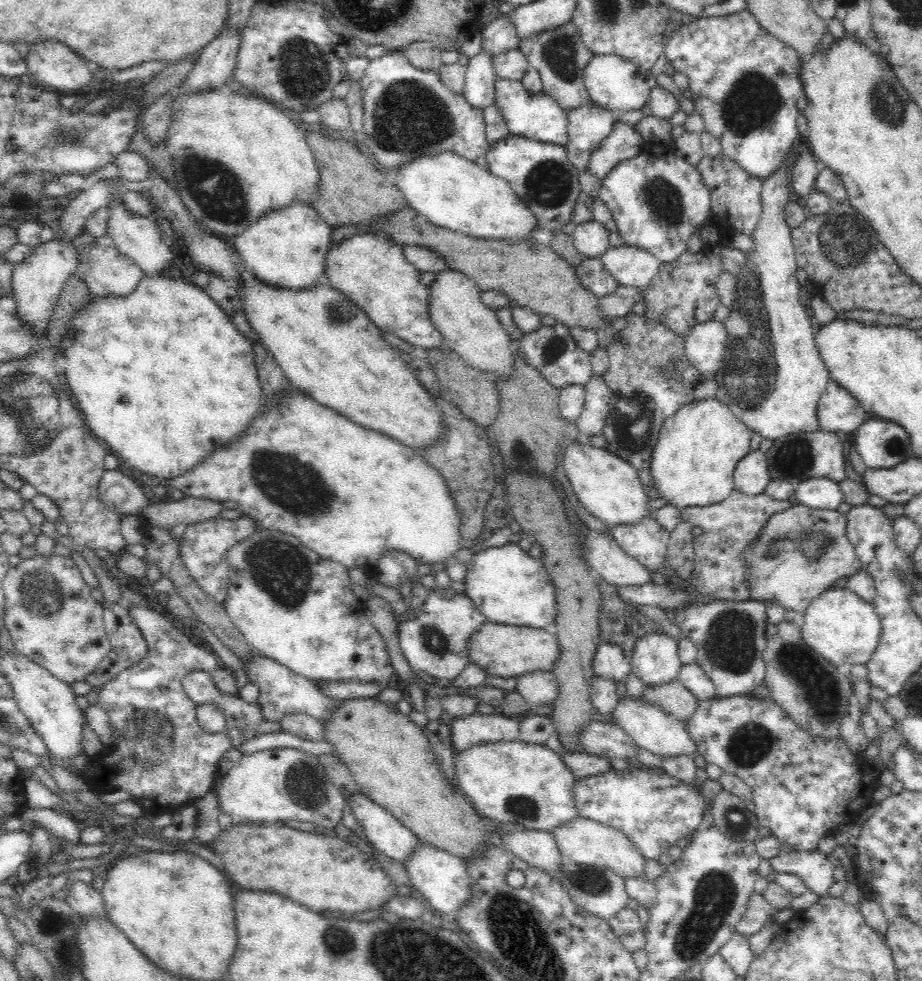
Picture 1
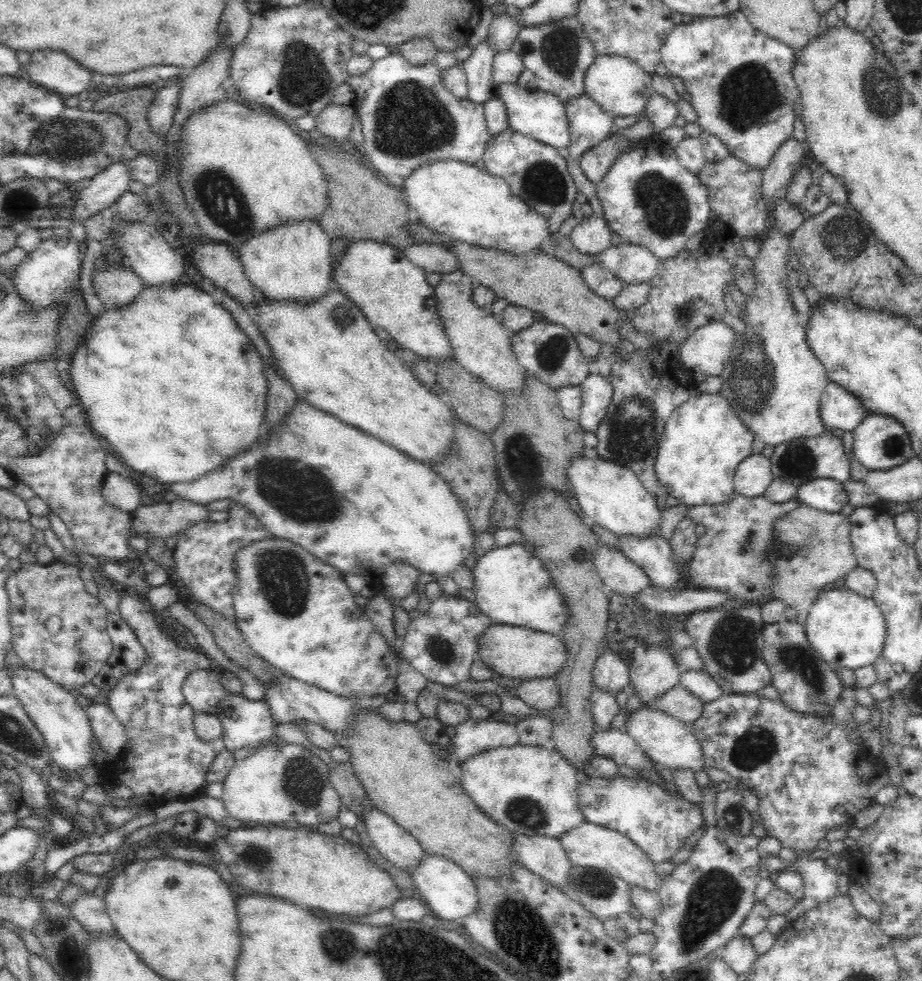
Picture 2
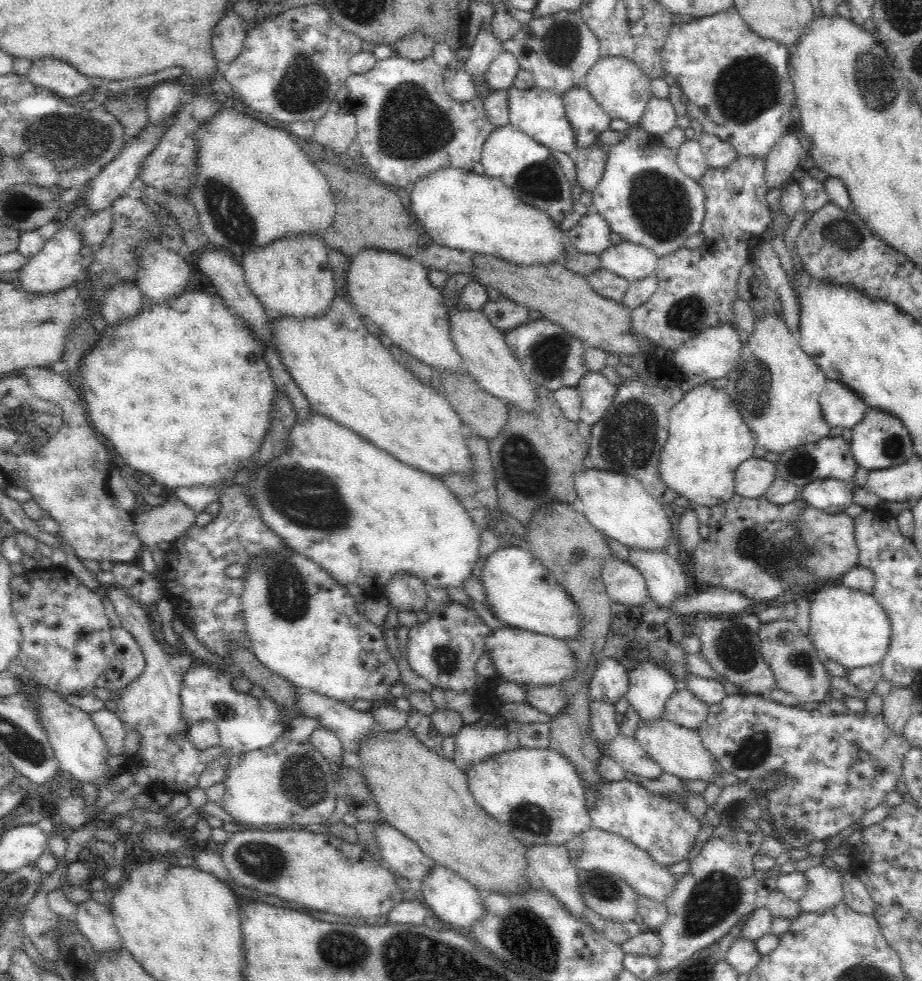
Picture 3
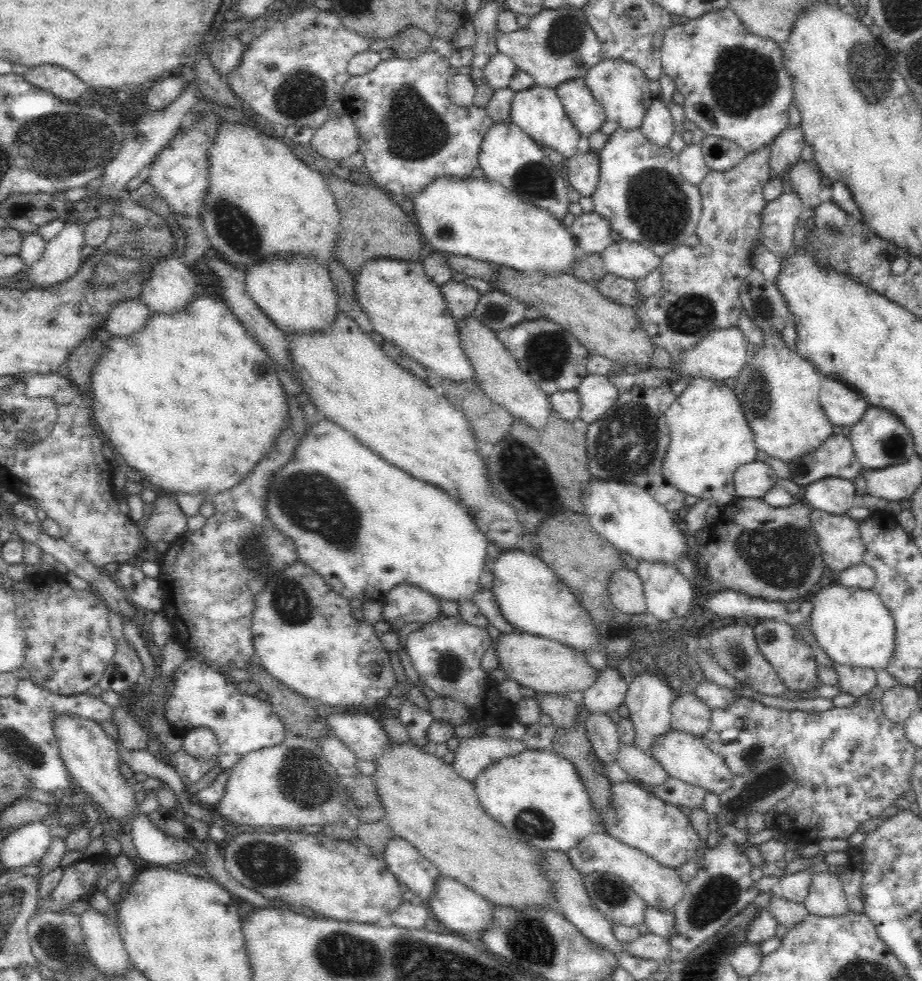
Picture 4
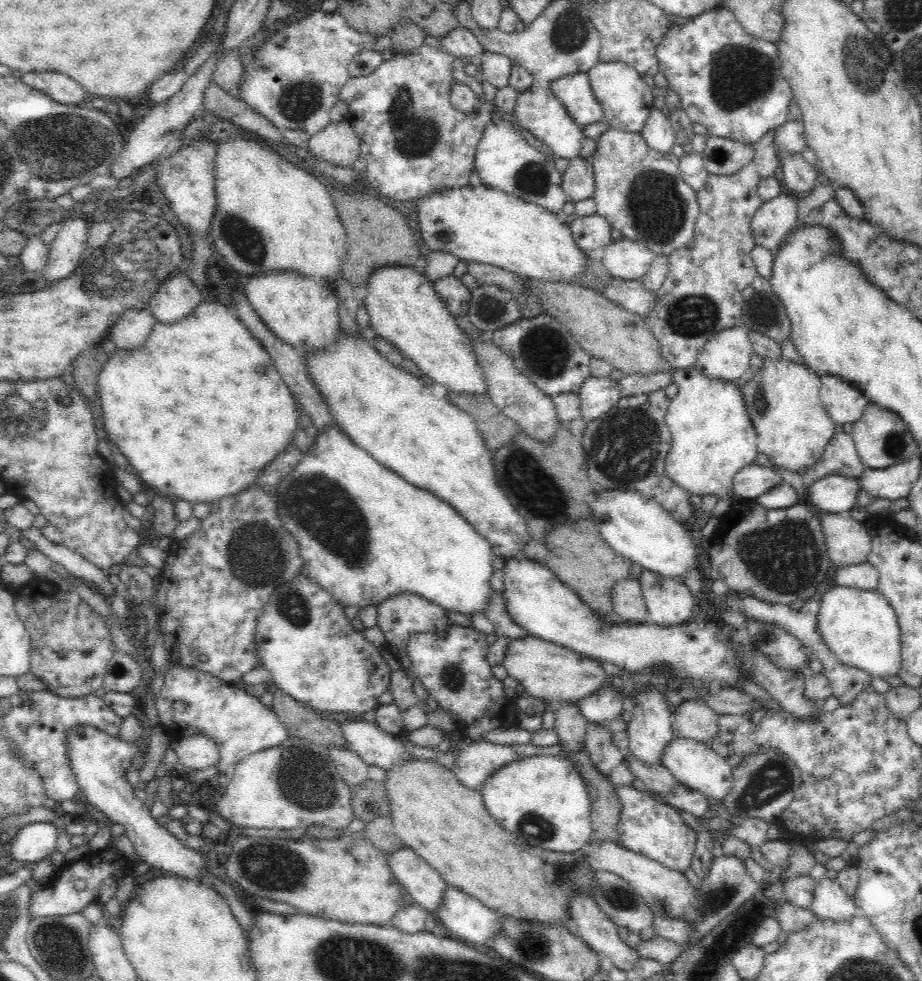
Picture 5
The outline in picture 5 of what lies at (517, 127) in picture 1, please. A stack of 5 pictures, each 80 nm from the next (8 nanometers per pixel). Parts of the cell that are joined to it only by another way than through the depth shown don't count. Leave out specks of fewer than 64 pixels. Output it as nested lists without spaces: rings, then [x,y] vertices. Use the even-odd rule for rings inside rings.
[[[534,80],[525,91],[519,93],[513,113],[522,128],[528,130],[539,141],[550,147],[554,158],[574,159],[579,157],[584,138],[583,130],[580,129],[580,124],[576,123],[568,114],[562,102],[544,83]]]

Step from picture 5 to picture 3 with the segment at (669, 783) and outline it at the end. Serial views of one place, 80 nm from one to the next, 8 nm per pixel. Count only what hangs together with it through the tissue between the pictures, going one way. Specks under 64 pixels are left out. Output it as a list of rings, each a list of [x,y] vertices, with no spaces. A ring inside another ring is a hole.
[[[616,736],[605,750],[624,770],[648,780],[656,780],[663,773],[662,767],[642,748],[635,738]]]

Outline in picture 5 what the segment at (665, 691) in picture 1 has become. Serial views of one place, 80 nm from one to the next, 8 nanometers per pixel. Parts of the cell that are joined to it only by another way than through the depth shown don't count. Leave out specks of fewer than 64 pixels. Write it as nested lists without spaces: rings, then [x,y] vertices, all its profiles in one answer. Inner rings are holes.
[[[700,699],[681,702],[671,715],[673,739],[710,744],[720,734],[718,717],[719,714]]]

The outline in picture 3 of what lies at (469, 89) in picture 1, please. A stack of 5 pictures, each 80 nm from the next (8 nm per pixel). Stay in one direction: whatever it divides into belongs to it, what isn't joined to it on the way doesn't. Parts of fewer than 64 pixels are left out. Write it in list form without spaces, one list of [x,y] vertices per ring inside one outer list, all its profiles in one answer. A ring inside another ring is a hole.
[[[481,22],[469,58],[465,62],[465,71],[473,78],[475,88],[479,89],[478,80],[484,76],[490,63],[502,51],[501,41],[491,29],[491,22]]]

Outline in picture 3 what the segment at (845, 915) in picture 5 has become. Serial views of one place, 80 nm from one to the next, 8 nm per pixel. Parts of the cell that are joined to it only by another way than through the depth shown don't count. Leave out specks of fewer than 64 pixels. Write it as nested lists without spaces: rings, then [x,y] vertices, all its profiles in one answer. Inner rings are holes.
[[[821,864],[807,869],[805,875],[808,886],[799,900],[802,912],[822,914],[844,901],[841,870]]]

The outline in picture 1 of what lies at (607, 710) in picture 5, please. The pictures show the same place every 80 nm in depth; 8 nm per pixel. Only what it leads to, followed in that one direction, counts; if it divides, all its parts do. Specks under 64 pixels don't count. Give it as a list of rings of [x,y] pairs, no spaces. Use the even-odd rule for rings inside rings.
[[[600,642],[593,656],[593,673],[603,680],[625,682],[631,674],[631,667],[624,658],[622,647],[610,642]]]

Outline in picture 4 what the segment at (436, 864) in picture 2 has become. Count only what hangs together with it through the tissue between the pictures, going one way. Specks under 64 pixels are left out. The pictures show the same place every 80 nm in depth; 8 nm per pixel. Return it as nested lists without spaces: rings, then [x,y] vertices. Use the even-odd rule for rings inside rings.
[[[440,875],[435,893],[429,898],[428,910],[446,928],[466,934],[482,934],[489,929],[494,906],[474,891],[452,878]]]

